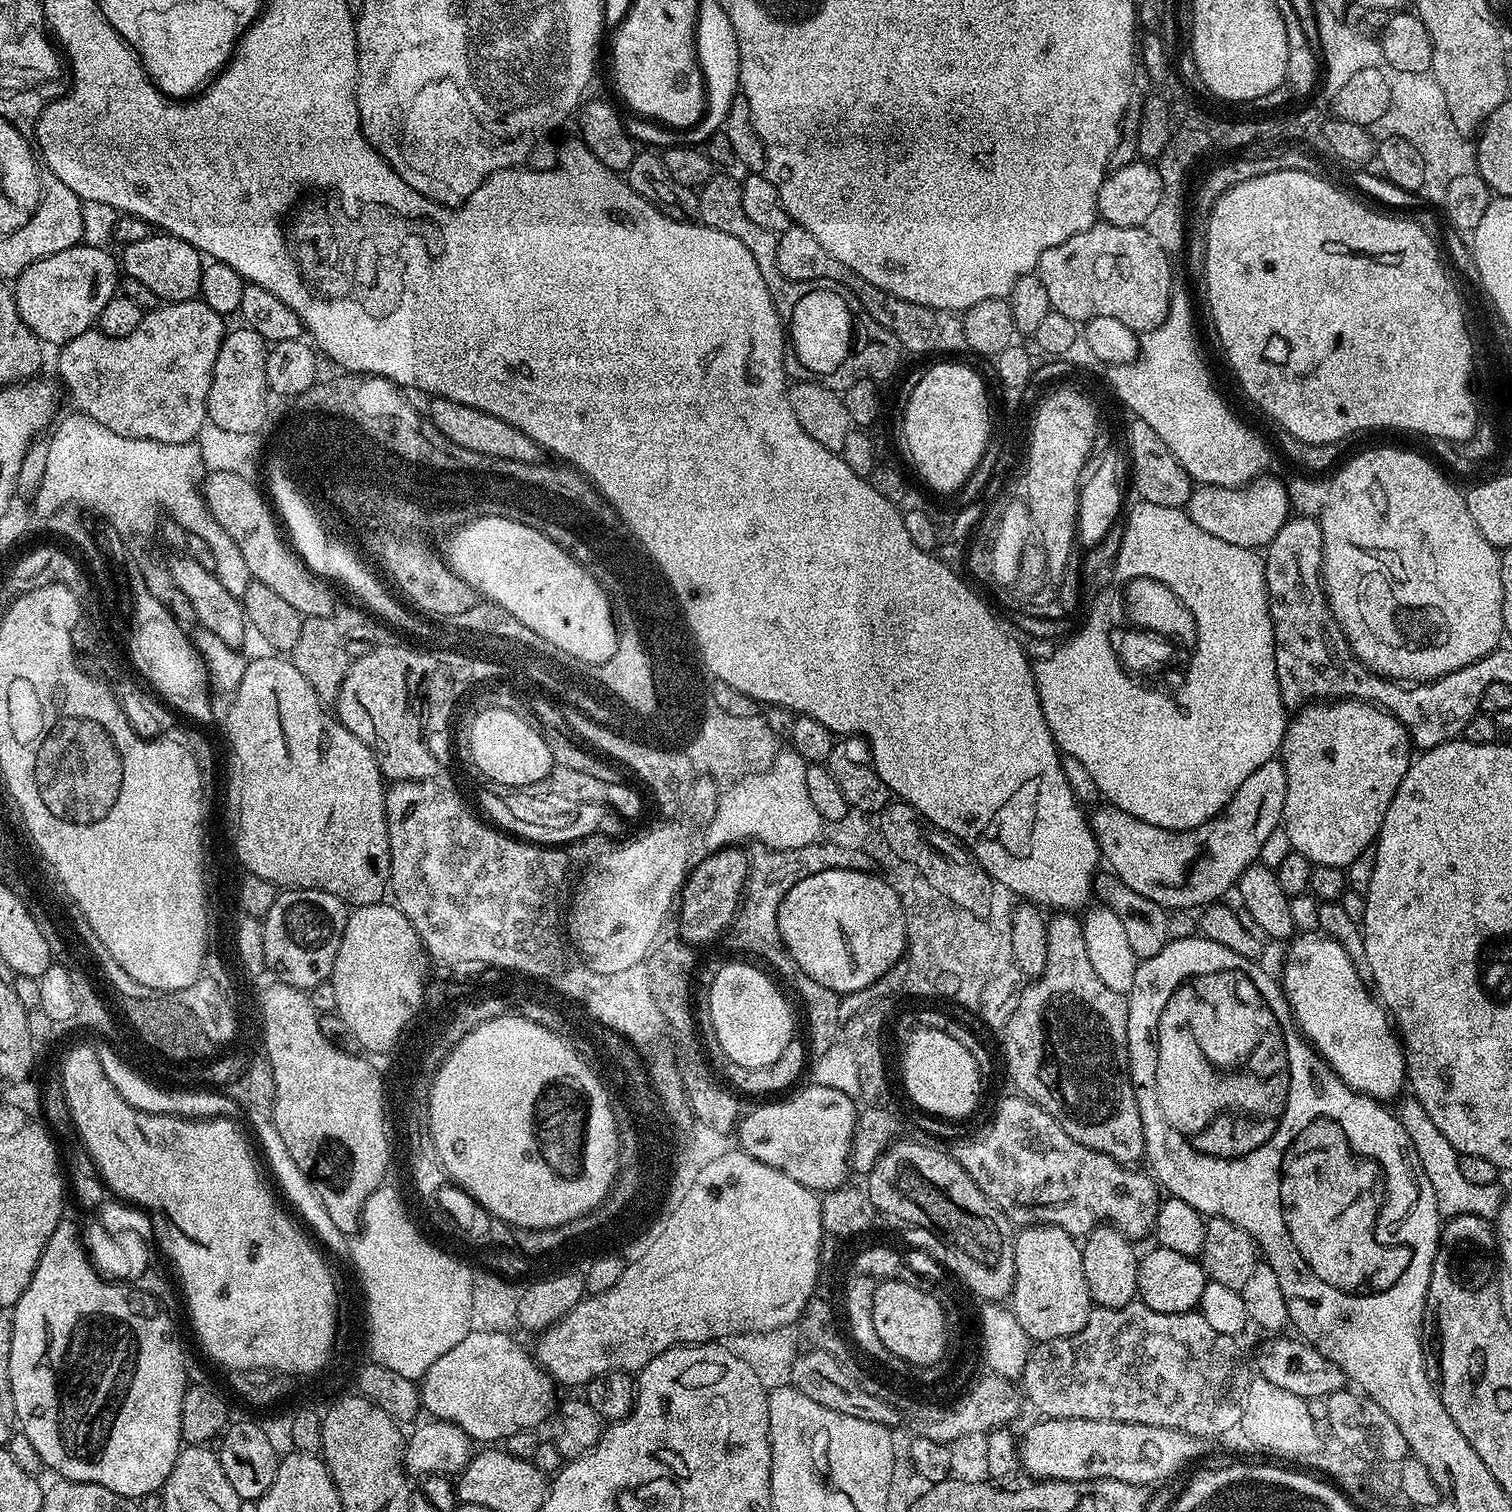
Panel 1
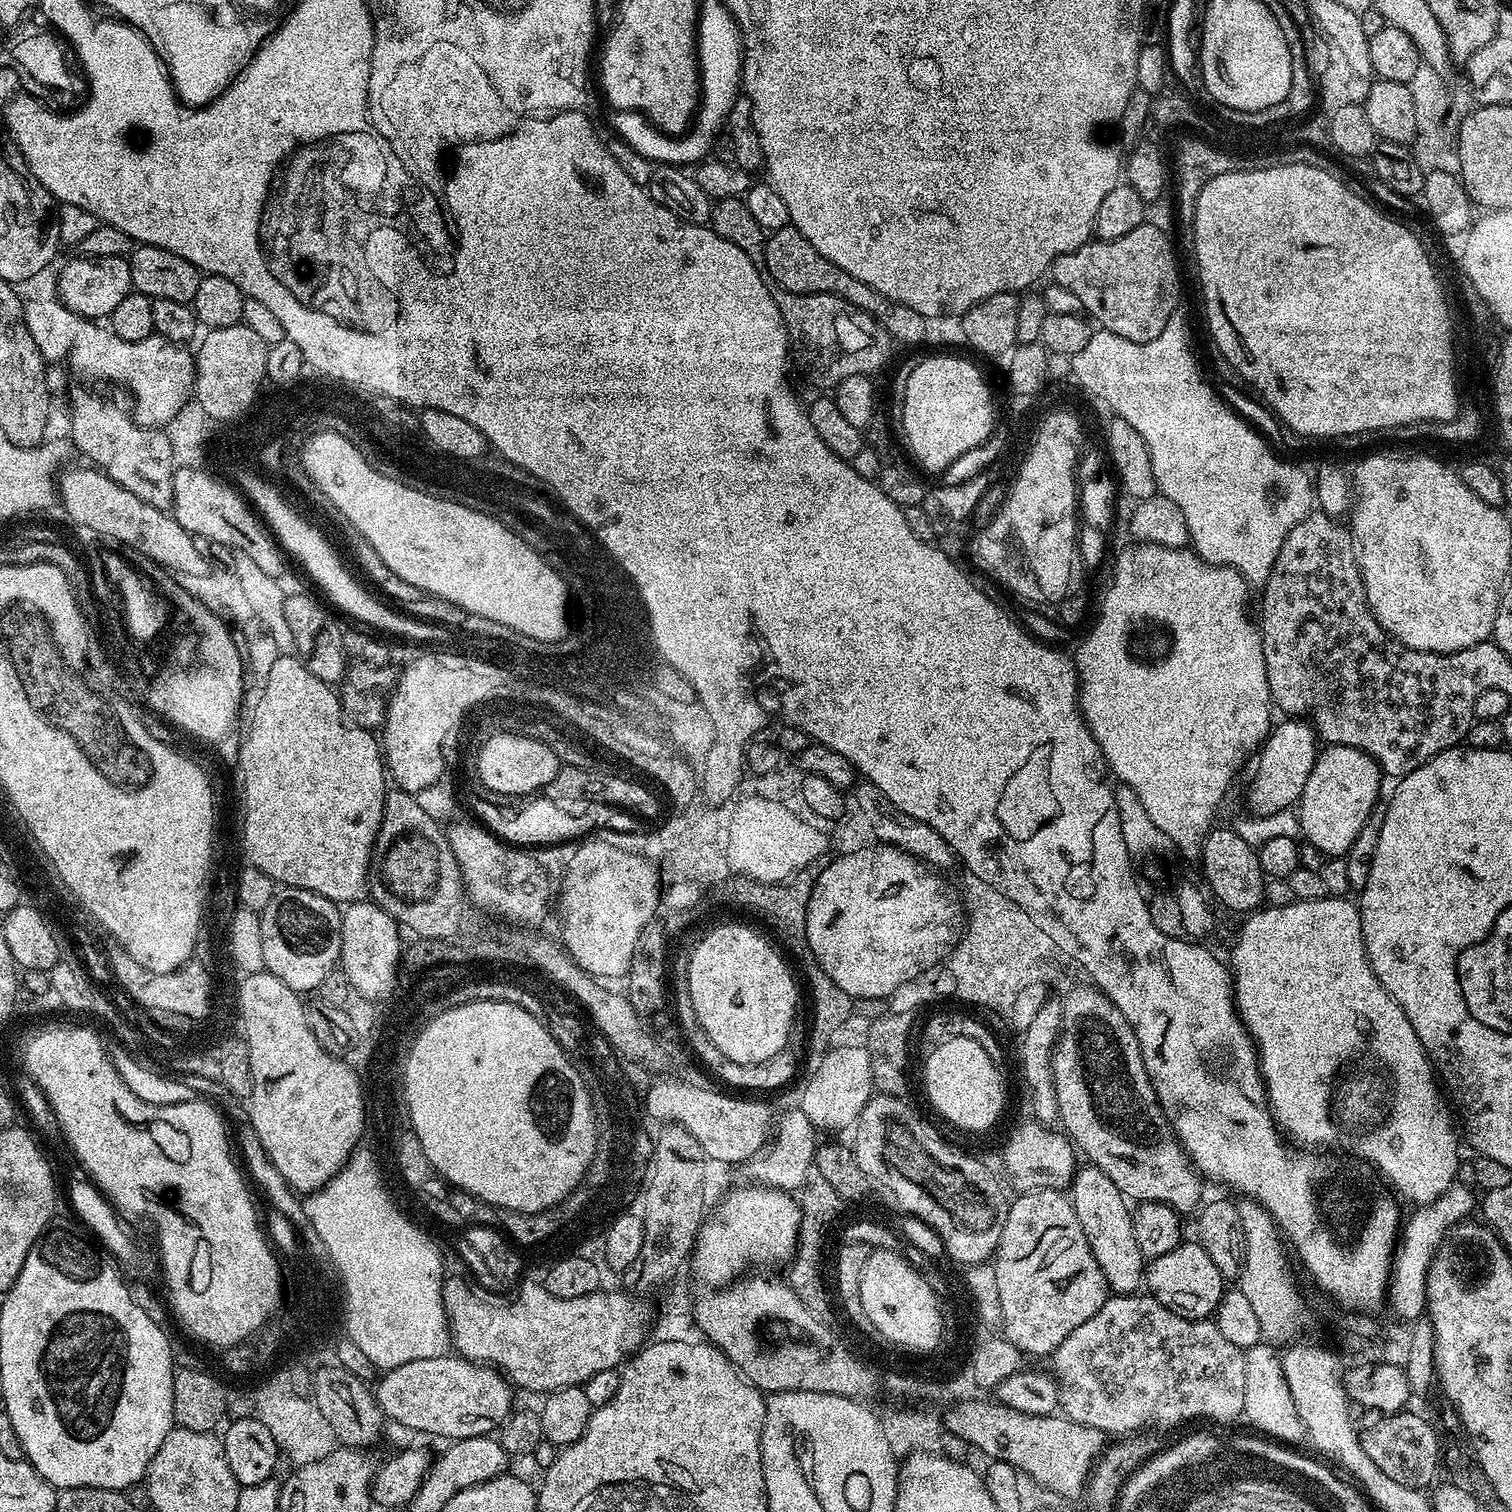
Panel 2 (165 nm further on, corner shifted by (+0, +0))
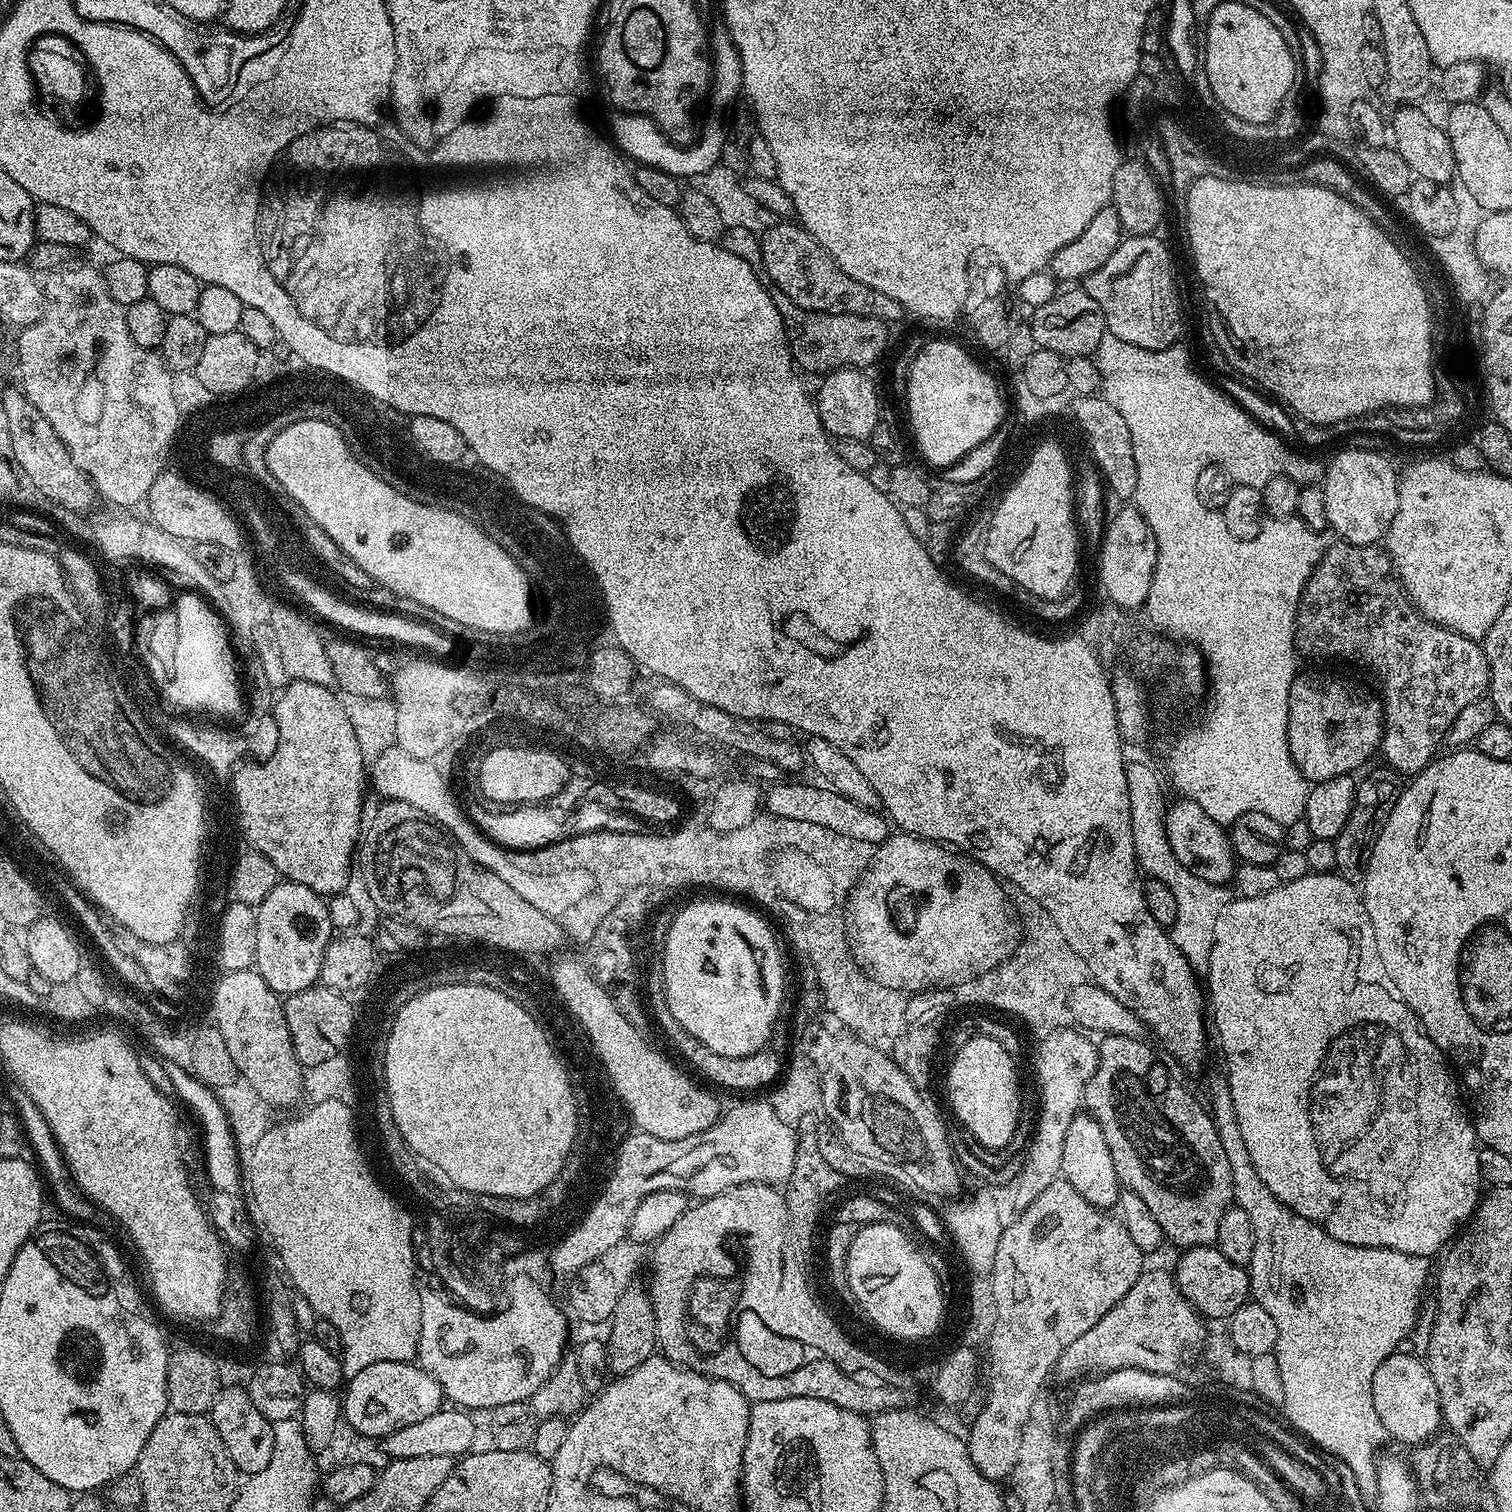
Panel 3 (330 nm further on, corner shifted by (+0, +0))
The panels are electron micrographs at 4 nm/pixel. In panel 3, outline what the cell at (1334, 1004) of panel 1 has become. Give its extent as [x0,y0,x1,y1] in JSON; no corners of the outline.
[1206,870,1482,1258]

